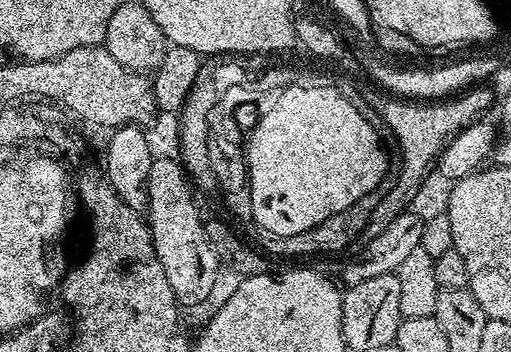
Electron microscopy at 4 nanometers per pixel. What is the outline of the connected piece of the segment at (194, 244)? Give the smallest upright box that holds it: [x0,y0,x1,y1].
[147,157,219,307]

